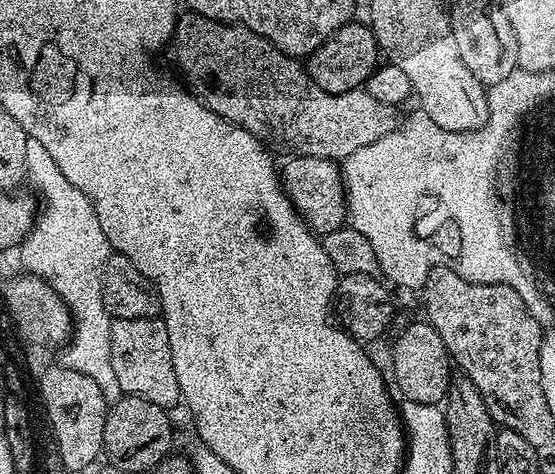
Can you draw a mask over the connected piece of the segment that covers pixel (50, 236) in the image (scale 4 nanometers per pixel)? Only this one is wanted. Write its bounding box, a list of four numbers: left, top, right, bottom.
[20,139,123,402]

